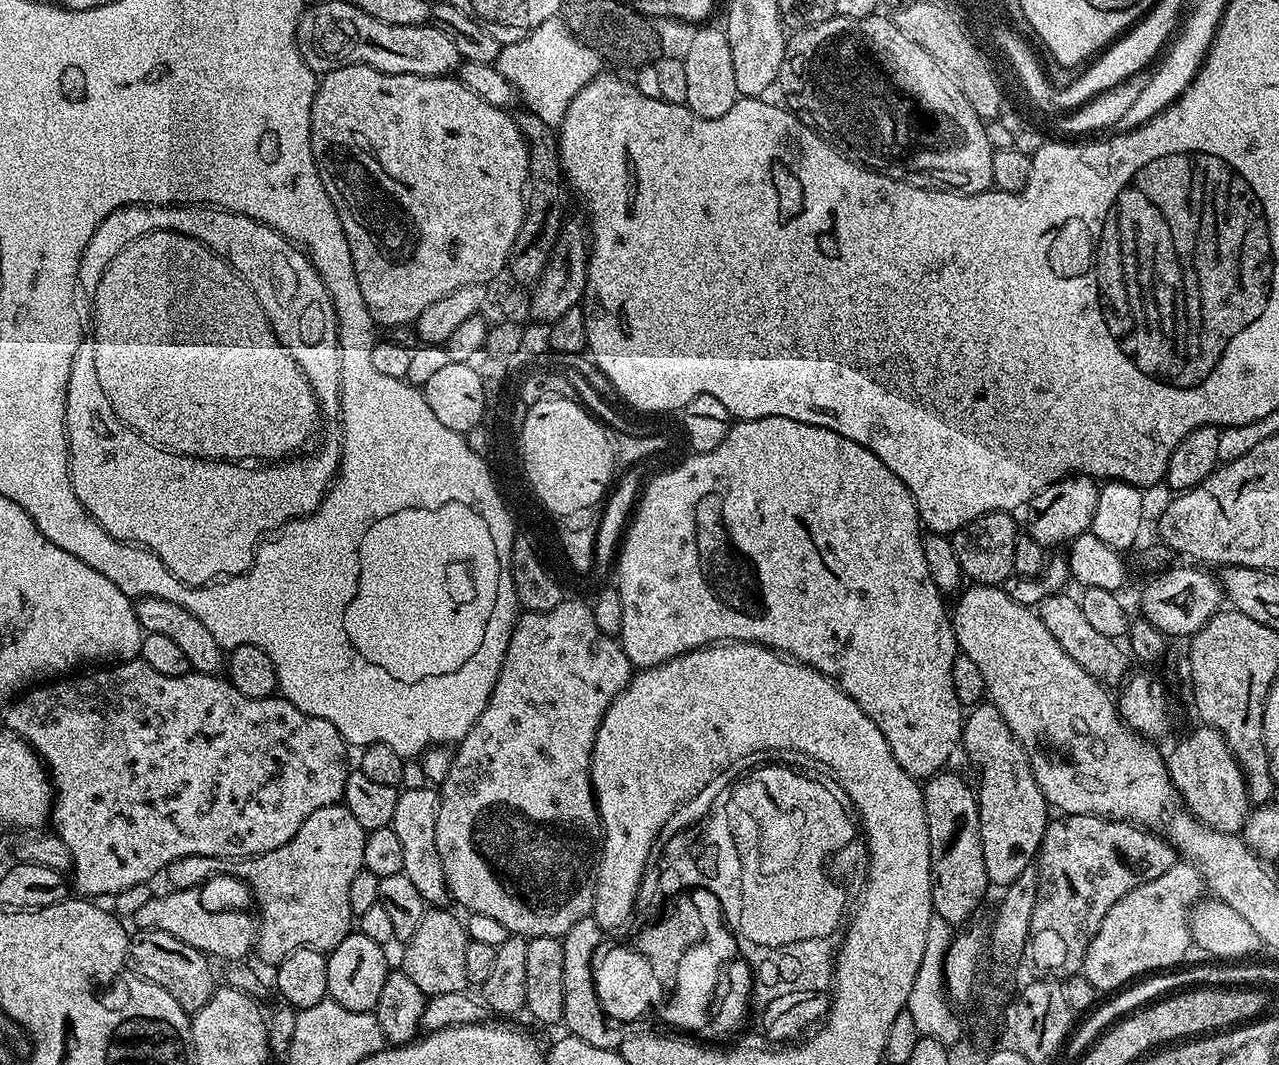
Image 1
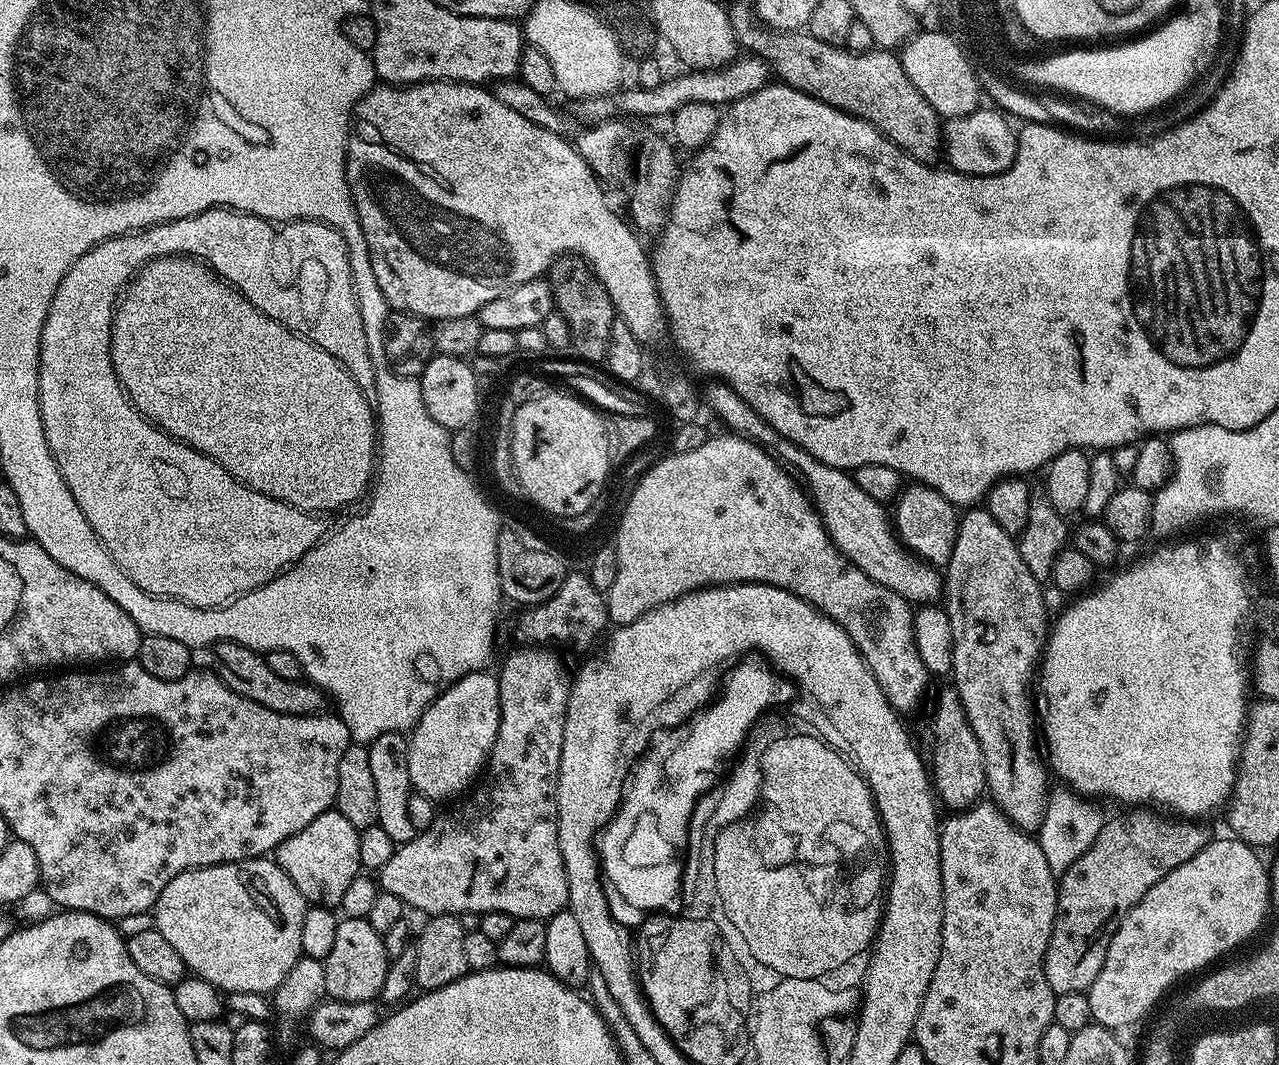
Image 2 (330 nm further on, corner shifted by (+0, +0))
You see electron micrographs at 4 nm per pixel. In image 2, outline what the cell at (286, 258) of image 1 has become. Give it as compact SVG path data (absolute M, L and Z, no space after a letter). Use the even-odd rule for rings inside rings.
M211 208L205 212L194 214L190 218L178 218L165 224L155 224L152 228L141 228L140 231L130 232L127 236L115 236L109 240L103 240L101 244L95 244L86 254L82 254L82 258L78 258L78 262L74 262L74 266L70 266L70 270L62 278L62 282L50 302L50 310L46 314L46 322L42 326L42 338L40 339L38 402L40 403L46 442L50 446L50 454L54 454L54 462L58 462L58 470L62 474L66 486L70 486L70 494L74 494L74 502L78 502L82 514L86 514L86 522L90 522L90 530L94 530L94 534L98 534L98 538L102 542L102 546L106 546L110 558L114 558L114 562L118 562L120 569L142 590L146 590L151 596L165 596L171 600L180 600L183 604L190 606L223 608L225 604L235 600L237 596L243 596L246 592L261 588L263 584L279 576L284 569L297 564L309 550L316 547L324 539L326 529L324 529L324 524L320 521L323 519L319 515L303 512L300 508L270 498L258 490L248 488L242 481L234 479L223 466L211 460L206 454L194 450L189 444L176 440L156 427L155 424L151 424L129 400L127 392L120 384L112 361L112 318L116 314L122 293L132 283L136 273L141 272L152 260L161 260L164 256L187 256L207 264L225 284L232 285L244 299L249 300L262 314L278 321L291 332L297 332L300 336L304 336L317 348L326 350L326 354L333 356L348 371L350 378L354 378L354 382L362 390L362 394L369 398L377 395L376 371L374 370L374 362L370 358L370 346L366 346L366 330L354 294L348 247L338 230L325 224L319 224L316 220L293 220L277 226L273 221L251 216L249 212L237 212L231 208Z

